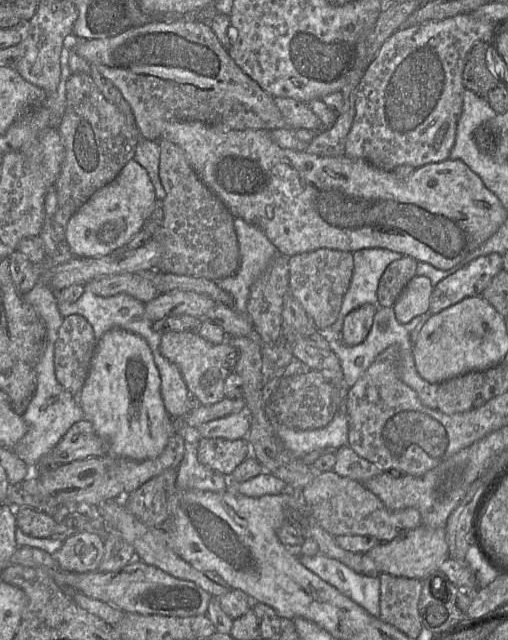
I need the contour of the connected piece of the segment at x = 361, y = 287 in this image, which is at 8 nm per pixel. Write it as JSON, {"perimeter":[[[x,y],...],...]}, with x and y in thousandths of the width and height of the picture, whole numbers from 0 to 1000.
{"perimeter":[[[719,388],[693,395],[697,420],[689,447],[677,461],[663,500],[644,516],[634,517],[644,527],[671,527],[677,497],[689,486],[717,475],[750,480],[742,464],[750,430],[772,408],[793,400],[758,388]]]}

